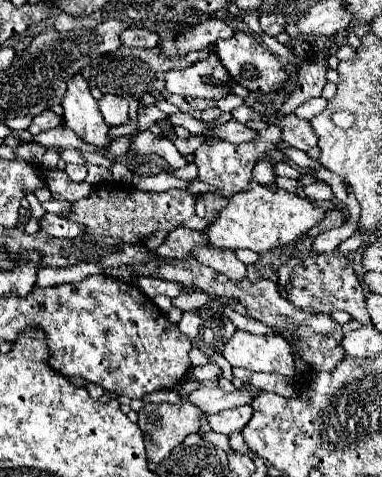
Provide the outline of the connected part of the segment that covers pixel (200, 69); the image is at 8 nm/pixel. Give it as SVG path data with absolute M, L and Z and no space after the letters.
M212 53L208 59L194 63L192 67L186 67L182 71L168 71L166 73L166 89L170 93L178 95L190 95L200 99L220 99L226 97L224 89L212 89L212 85L204 85L204 77L220 77L220 81L230 81L228 73L224 73L224 67L220 65L220 59L216 53Z

